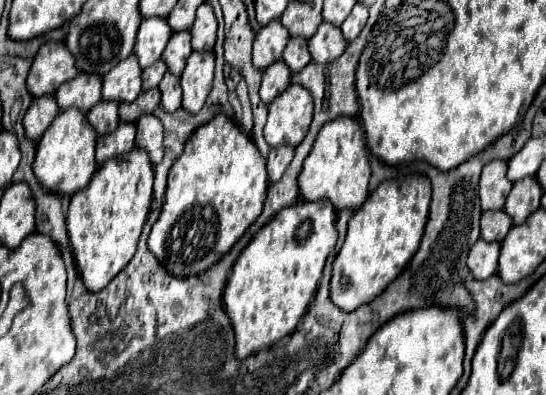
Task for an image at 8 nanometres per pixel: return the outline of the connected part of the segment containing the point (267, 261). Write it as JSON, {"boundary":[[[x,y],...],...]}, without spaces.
{"boundary":[[[327,200],[283,208],[239,254],[223,292],[223,308],[235,332],[235,356],[247,358],[293,334],[317,290],[325,260],[335,248],[335,208]]]}

